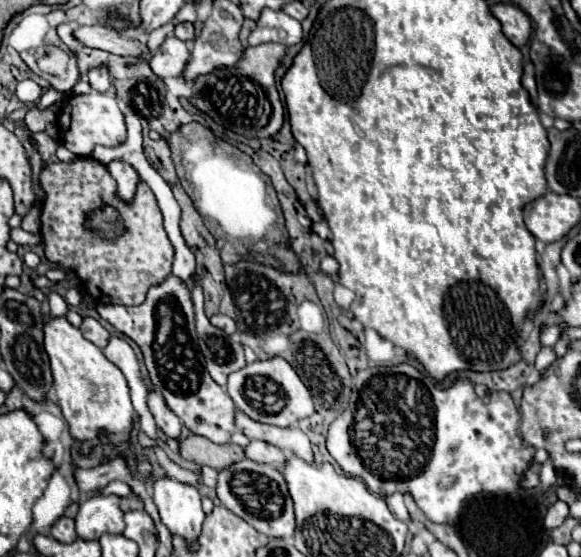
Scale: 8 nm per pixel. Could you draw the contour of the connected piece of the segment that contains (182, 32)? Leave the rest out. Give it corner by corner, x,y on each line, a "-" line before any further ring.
191,22
179,24
179,26
175,28
175,36
177,36
179,40
183,40
183,42
191,42
191,40
195,38
195,28
193,28
193,24
191,24

